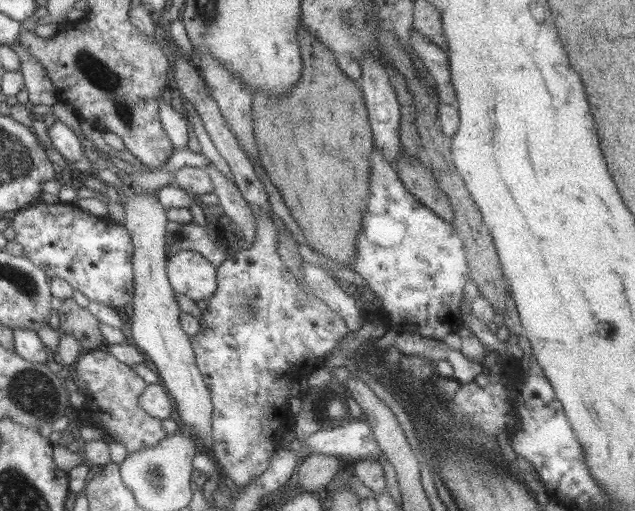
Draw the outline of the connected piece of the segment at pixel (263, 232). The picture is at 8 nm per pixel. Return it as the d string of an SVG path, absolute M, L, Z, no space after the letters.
M176 44L175 54L174 81L176 86L178 86L178 89L181 91L181 97L183 100L186 99L193 103L193 106L198 111L198 114L201 116L203 125L205 126L207 133L210 135L213 144L221 156L227 160L230 170L232 174L234 174L236 186L240 189L241 195L248 201L248 204L254 211L257 222L257 238L255 238L255 242L250 244L248 250L242 250L242 254L240 254L240 256L234 256L232 259L224 260L224 262L217 268L218 288L216 288L216 292L208 298L208 308L198 313L200 330L198 330L198 333L191 337L191 344L196 356L196 365L198 366L203 379L206 381L206 386L211 392L211 401L213 404L212 440L214 440L215 443L212 450L214 450L216 460L218 460L218 464L220 464L223 472L226 476L228 476L230 482L232 482L235 486L246 486L247 484L254 482L255 478L257 479L263 472L266 472L272 455L276 452L276 449L280 448L280 444L282 444L283 439L285 438L286 431L295 425L295 417L293 416L289 406L290 403L288 401L292 397L292 394L290 393L292 384L294 384L294 382L300 382L300 380L308 377L308 374L317 369L325 360L325 357L330 355L338 343L347 336L346 334L348 332L348 328L345 321L338 314L336 314L336 312L333 312L326 304L324 304L324 301L320 301L316 296L314 296L314 294L306 293L306 291L304 291L304 287L298 283L298 279L294 277L294 274L292 274L288 270L288 267L284 264L282 257L277 251L279 229L268 215L268 210L271 210L271 207L268 201L268 194L264 189L264 183L260 181L259 176L256 171L254 171L254 165L252 165L252 162L248 159L247 154L243 152L242 147L239 145L238 139L234 136L234 134L232 134L230 127L227 125L226 119L222 116L218 103L209 95L209 91L205 84L206 81L204 80L196 61L183 55L178 50Z

